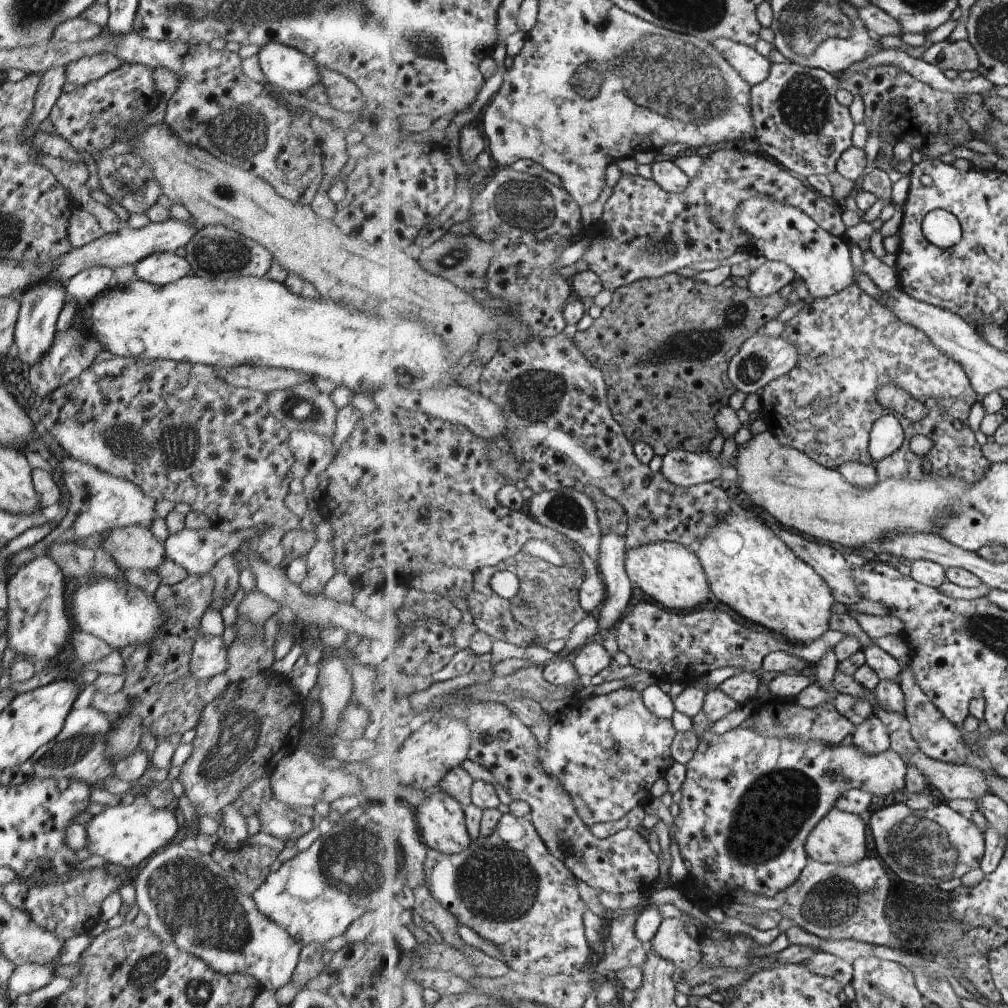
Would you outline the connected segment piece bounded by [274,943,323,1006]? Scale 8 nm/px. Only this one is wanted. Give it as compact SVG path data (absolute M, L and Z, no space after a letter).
M309 943L301 946L297 964L293 969L290 979L274 991L275 1000L279 1006L287 1006L296 994L303 988L305 983L322 972L321 955L322 945Z

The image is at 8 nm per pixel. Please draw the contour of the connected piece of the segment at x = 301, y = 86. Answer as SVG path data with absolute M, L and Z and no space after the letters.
M271 41L260 45L256 54L261 72L273 86L279 86L287 92L303 94L311 85L320 82L317 65L306 54L296 48L285 46L284 43L278 43L277 41Z

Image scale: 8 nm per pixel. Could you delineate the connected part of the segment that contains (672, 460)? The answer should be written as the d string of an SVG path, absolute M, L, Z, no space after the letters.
M677 450L668 452L664 457L662 473L680 487L700 485L721 479L721 466L718 456L713 458L706 453L692 453Z

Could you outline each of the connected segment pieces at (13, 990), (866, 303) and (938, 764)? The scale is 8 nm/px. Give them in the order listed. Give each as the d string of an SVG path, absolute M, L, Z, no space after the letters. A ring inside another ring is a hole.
M25 963L17 965L8 980L9 994L19 995L33 992L47 986L53 976L53 963L40 965L37 963Z
M857 283L848 286L844 291L838 292L833 296L824 299L816 299L812 303L804 305L797 315L785 323L786 330L781 337L783 337L786 341L789 341L791 344L794 344L799 349L800 360L797 363L797 366L789 372L789 374L780 376L772 383L769 383L768 386L764 388L760 397L760 412L761 416L765 420L767 430L771 431L777 437L777 440L781 441L782 445L807 453L809 458L816 460L819 464L825 466L825 468L833 470L838 470L841 465L847 463L863 463L866 465L874 464L878 470L878 475L881 480L893 478L920 481L925 476L933 475L935 477L959 477L972 485L978 480L984 478L989 470L989 467L992 466L992 463L986 456L983 456L981 446L979 445L979 442L975 440L975 432L973 432L973 430L971 430L971 426L969 426L969 412L971 412L973 404L977 402L978 392L973 388L972 381L968 377L968 373L965 372L963 366L961 366L961 364L959 364L956 360L953 360L950 356L947 356L941 349L938 349L925 332L921 329L915 328L913 325L907 324L905 321L902 321L888 306L885 306L880 300L877 300L874 296L869 296L867 292L861 290L861 287ZM889 383L897 384L897 386L900 386L901 388L907 390L907 392L910 392L914 397L917 397L923 404L925 404L930 411L923 420L917 422L913 422L910 418L903 416L901 413L897 414L897 416L899 416L899 420L903 422L906 442L897 453L884 458L882 461L875 462L869 449L869 432L871 432L871 428L873 428L873 425L877 422L877 420L879 420L880 416L882 417L883 415L893 413L891 407L886 408L880 404L877 396L879 386ZM955 420L960 420L962 422L960 430L955 428ZM915 434L922 434L932 441L932 448L929 452L927 452L927 454L925 454L925 456L917 456L913 454L913 452L911 452L911 448L909 448L909 440L911 440Z
M921 749L904 756L907 764L915 765L946 801L969 798L976 801L981 795L991 792L986 776L981 769L938 761L927 756Z

